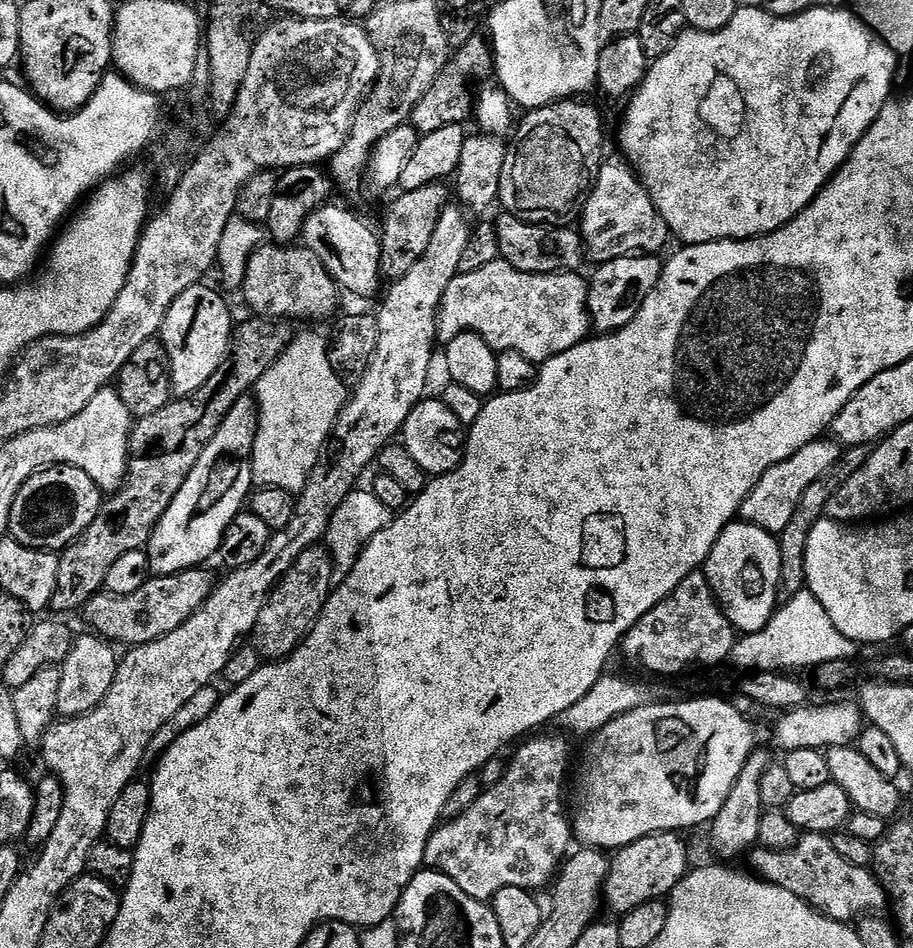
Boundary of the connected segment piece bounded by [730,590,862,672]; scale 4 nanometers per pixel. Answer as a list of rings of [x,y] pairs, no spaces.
[[[805,590],[783,601],[772,616],[772,621],[762,630],[741,635],[732,648],[730,660],[740,668],[748,668],[744,670],[757,672],[769,671],[770,665],[776,670],[815,670],[822,662],[855,661],[859,652],[862,652],[861,645],[841,634],[838,626],[830,622],[830,614],[826,614],[822,602],[818,602],[812,592]]]

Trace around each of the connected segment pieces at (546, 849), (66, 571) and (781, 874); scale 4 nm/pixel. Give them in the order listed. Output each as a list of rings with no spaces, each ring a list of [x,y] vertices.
[[[544,734],[533,735],[531,739],[527,741],[527,743],[529,742],[528,760],[524,760],[522,753],[514,753],[512,756],[512,761],[510,761],[508,764],[508,769],[506,769],[504,772],[504,777],[502,777],[501,780],[493,786],[493,788],[490,788],[490,786],[485,787],[478,799],[460,816],[455,816],[452,820],[444,820],[443,823],[433,830],[432,837],[430,837],[430,839],[428,839],[426,842],[426,850],[424,851],[424,864],[427,865],[429,869],[446,874],[454,882],[458,882],[458,886],[466,894],[470,894],[470,898],[488,902],[491,901],[494,894],[498,894],[498,890],[502,890],[506,886],[518,886],[519,888],[537,890],[536,888],[542,887],[544,883],[547,885],[549,881],[551,881],[553,877],[557,875],[562,861],[569,855],[570,849],[573,847],[571,844],[574,844],[574,837],[572,834],[570,816],[566,811],[566,800],[564,804],[564,779],[566,779],[567,776],[569,779],[570,764],[568,768],[568,759],[570,759],[572,756],[572,748],[570,745],[568,745],[569,737],[564,734],[559,734],[560,736],[540,735]]]
[[[271,318],[251,319],[244,320],[241,324],[239,321],[235,325],[232,343],[228,346],[228,357],[218,370],[214,370],[214,374],[210,374],[210,378],[202,387],[194,390],[188,396],[173,399],[162,410],[149,416],[141,416],[135,421],[130,437],[128,474],[124,478],[124,483],[101,503],[100,512],[94,518],[94,522],[90,522],[90,526],[84,531],[84,534],[59,553],[58,586],[54,590],[54,598],[50,605],[51,611],[79,613],[84,604],[90,602],[90,598],[97,596],[104,588],[110,566],[114,566],[114,562],[118,562],[118,558],[122,558],[122,554],[141,551],[147,545],[156,524],[166,514],[175,495],[186,482],[187,475],[198,462],[199,455],[213,438],[231,407],[255,389],[256,383],[264,377],[266,370],[270,370],[270,366],[274,366],[274,362],[278,362],[278,358],[292,343],[294,330],[292,330],[291,323]]]
[[[804,832],[797,839],[794,847],[781,852],[757,846],[752,849],[750,859],[752,859],[753,868],[751,871],[759,879],[774,886],[782,886],[782,890],[790,890],[790,894],[802,898],[810,907],[824,916],[829,916],[831,920],[856,922],[869,914],[883,913],[880,911],[883,910],[884,904],[886,908],[889,903],[888,896],[884,893],[883,886],[876,881],[875,875],[869,869],[850,866],[850,862],[846,862],[846,858],[842,858],[842,854],[838,854],[838,850],[834,850],[831,839],[822,833]]]

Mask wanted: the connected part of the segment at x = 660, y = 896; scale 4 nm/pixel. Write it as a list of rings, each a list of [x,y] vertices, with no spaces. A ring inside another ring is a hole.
[[[657,832],[619,849],[611,857],[602,900],[606,908],[608,904],[610,911],[617,912],[612,914],[623,918],[627,912],[642,906],[647,900],[664,900],[671,897],[678,882],[690,871],[688,848],[682,837],[683,835],[675,832]]]

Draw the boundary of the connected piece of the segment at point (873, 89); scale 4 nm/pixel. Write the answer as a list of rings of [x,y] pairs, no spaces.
[[[839,6],[830,8],[811,8],[805,12],[799,12],[797,16],[770,16],[764,11],[763,7],[740,8],[733,11],[730,22],[725,28],[719,28],[716,32],[694,32],[684,30],[679,33],[671,41],[670,47],[660,57],[651,61],[650,67],[644,74],[644,81],[635,92],[631,93],[630,99],[627,101],[628,109],[624,112],[624,125],[620,128],[620,144],[624,147],[624,152],[628,155],[627,163],[634,169],[636,176],[640,178],[645,188],[648,189],[649,195],[652,196],[652,205],[656,208],[656,214],[668,225],[669,233],[674,234],[681,241],[681,245],[705,244],[706,242],[714,242],[715,240],[751,240],[758,236],[766,236],[770,232],[776,232],[784,224],[788,224],[797,214],[807,208],[808,203],[819,194],[820,191],[827,186],[829,180],[836,175],[838,169],[848,160],[848,156],[854,150],[854,146],[868,133],[868,128],[874,121],[876,115],[884,108],[884,103],[893,93],[891,82],[896,74],[896,56],[897,53],[889,48],[863,20],[857,18],[851,11],[843,12]]]

